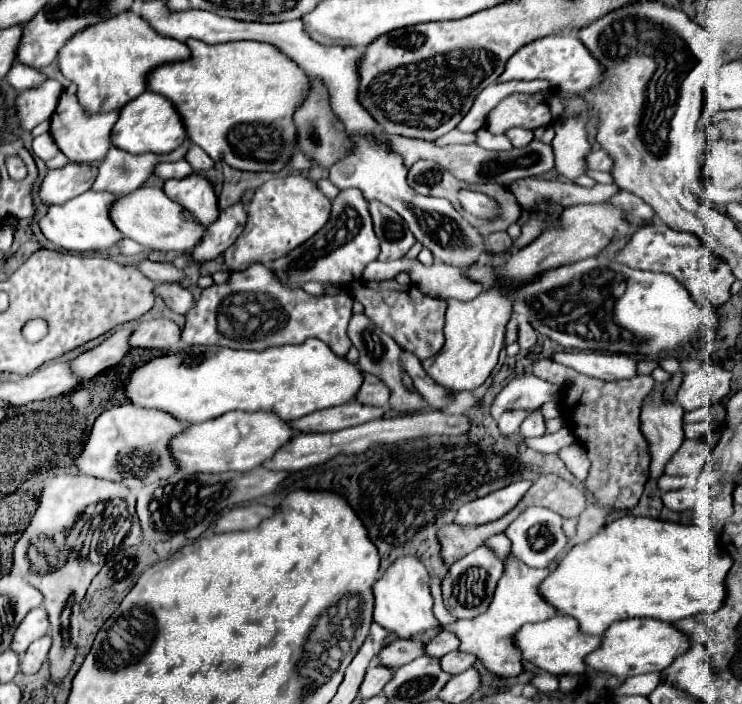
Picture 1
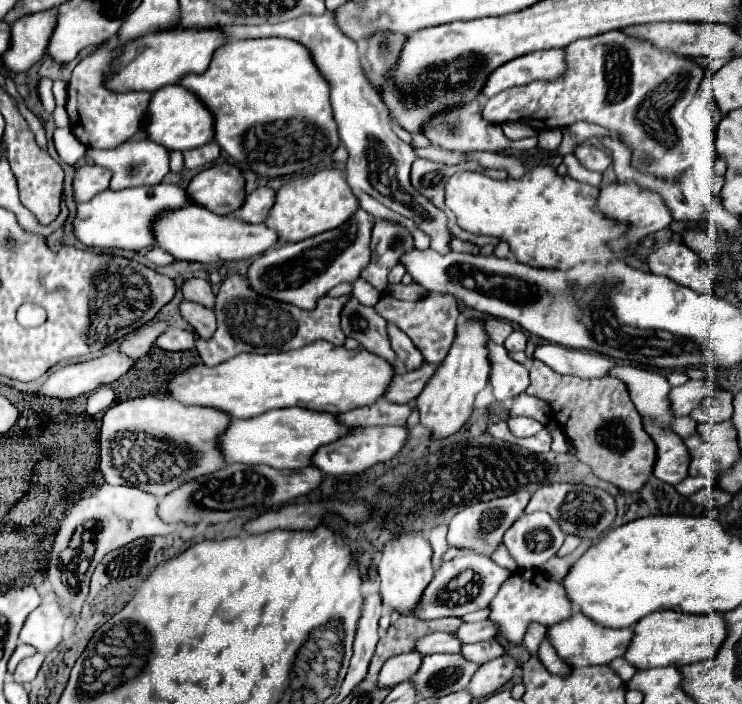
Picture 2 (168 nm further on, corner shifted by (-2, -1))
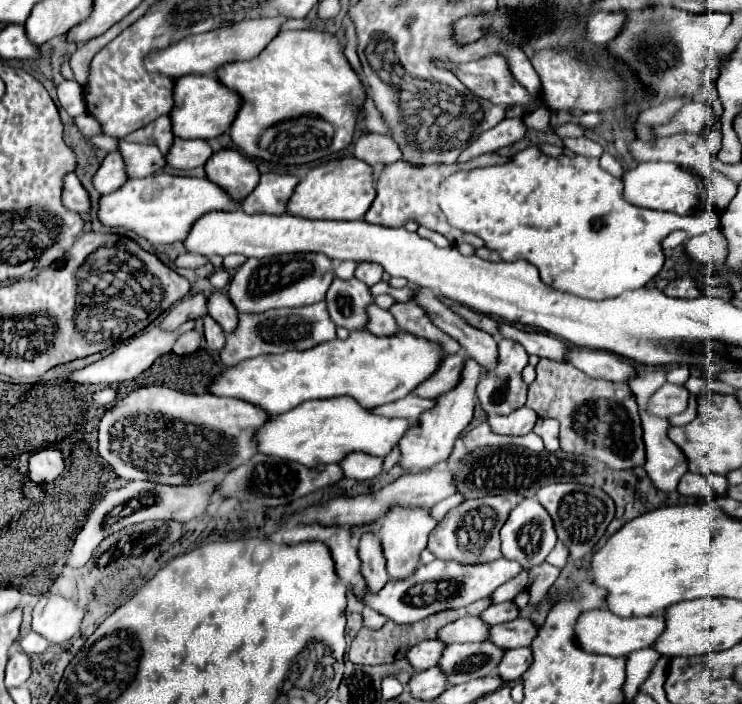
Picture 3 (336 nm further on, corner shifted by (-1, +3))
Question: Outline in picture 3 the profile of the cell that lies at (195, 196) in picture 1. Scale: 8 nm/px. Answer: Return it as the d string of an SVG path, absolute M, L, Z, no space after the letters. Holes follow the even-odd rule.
M224 148L206 162L206 176L222 188L230 188L232 196L244 200L260 182L256 164L236 148Z

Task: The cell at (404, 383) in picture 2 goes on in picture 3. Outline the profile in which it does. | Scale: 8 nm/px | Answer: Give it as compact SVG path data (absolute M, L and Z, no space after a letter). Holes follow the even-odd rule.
M464 352L444 356L444 364L436 372L436 376L432 376L432 380L426 380L420 388L416 388L414 394L422 396L422 398L436 398L436 396L442 396L442 394L454 390L460 382L460 372L464 368L464 362L466 362Z

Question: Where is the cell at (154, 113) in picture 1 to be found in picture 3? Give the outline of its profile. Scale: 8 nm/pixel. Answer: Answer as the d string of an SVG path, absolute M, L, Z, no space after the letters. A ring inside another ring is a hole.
M188 74L178 78L174 98L176 98L176 108L170 112L172 132L174 136L180 138L210 140L224 134L232 126L242 106L242 96L236 90L220 84L216 74Z

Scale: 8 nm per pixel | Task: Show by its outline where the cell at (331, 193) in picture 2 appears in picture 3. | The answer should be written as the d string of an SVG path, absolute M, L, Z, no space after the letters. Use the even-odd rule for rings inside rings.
M354 156L312 166L308 174L296 186L292 200L288 202L288 214L304 216L312 220L360 220L376 198L374 168Z

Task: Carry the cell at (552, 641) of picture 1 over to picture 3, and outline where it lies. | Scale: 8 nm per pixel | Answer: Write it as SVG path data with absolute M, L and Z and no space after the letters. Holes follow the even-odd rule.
M596 608L586 614L580 614L576 622L576 638L582 650L592 654L608 654L608 656L628 656L634 650L650 648L666 630L664 614L646 616L646 618L622 618L612 614L608 608Z

